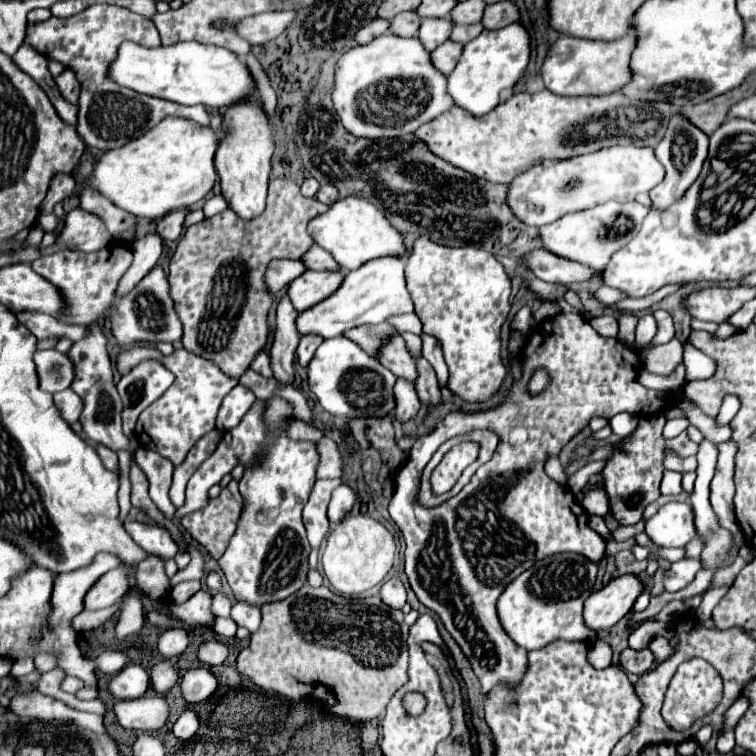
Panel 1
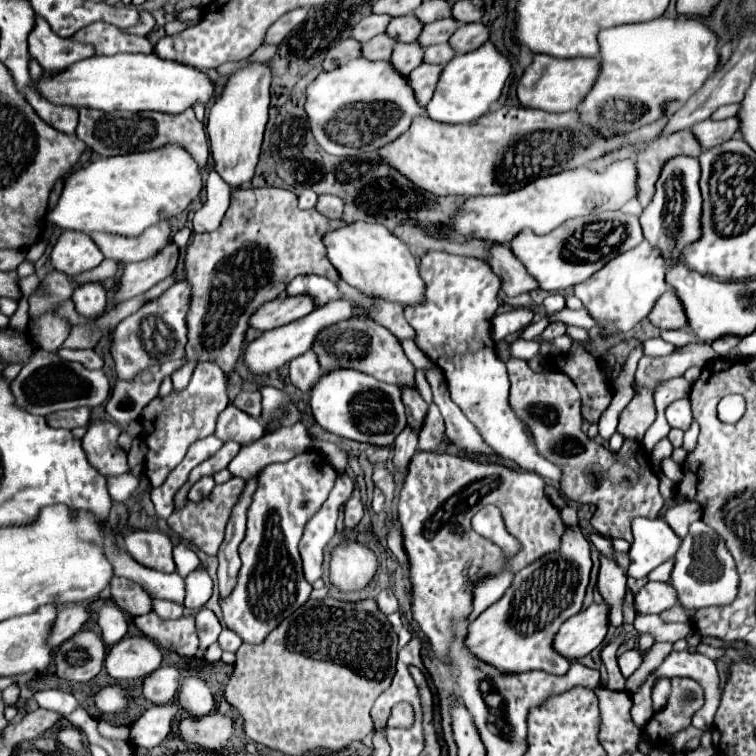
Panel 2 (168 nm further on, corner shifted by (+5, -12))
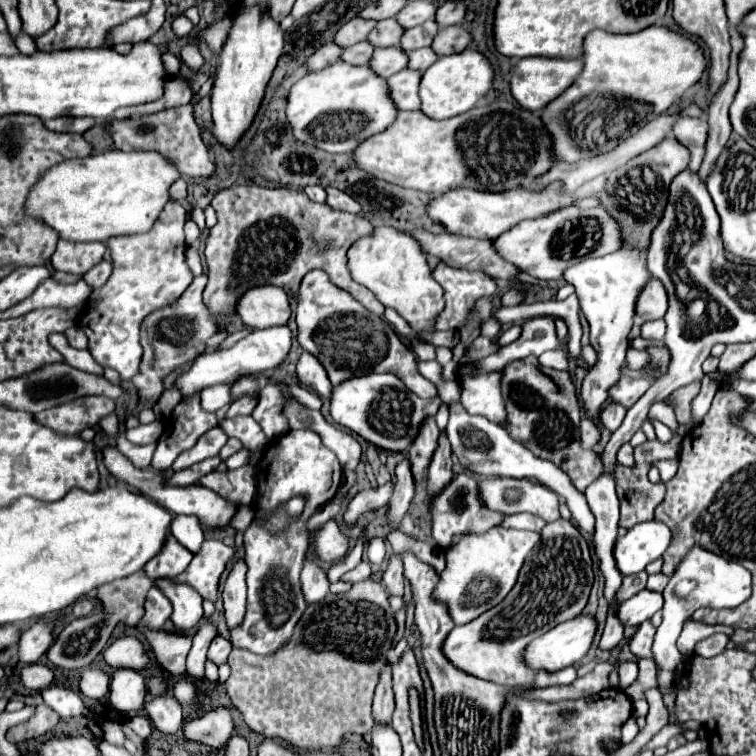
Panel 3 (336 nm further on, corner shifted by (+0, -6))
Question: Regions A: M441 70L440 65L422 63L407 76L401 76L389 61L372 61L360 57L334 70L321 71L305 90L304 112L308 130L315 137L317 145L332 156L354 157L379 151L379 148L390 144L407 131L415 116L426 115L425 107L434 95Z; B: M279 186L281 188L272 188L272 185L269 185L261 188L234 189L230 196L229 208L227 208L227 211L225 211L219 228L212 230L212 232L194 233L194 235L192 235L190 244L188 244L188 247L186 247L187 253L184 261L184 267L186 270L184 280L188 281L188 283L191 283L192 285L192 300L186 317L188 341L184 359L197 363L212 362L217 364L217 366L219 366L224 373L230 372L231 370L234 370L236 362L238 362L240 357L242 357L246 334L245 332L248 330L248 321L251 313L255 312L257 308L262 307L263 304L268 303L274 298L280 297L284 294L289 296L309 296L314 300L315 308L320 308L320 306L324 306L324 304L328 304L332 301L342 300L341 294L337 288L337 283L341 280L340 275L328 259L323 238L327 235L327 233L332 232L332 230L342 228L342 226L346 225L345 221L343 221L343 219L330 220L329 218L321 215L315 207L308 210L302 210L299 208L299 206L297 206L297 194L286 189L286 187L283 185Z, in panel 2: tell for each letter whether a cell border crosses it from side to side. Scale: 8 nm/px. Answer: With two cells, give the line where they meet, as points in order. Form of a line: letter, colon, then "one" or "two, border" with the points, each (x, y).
A: two, border (406, 76), (406, 82), (414, 98), (424, 108)
B: two, border (336, 284), (320, 274), (302, 274), (297, 275), (285, 287), (285, 293)

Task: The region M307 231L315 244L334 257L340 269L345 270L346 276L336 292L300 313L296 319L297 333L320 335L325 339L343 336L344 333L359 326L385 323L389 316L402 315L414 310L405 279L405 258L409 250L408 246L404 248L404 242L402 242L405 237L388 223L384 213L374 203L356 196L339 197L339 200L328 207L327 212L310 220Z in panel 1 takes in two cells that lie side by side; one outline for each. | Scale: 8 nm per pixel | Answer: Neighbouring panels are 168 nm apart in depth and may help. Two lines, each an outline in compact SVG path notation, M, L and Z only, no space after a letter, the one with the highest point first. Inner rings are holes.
M356 196L339 197L327 212L310 220L307 231L314 243L327 250L345 272L357 270L365 262L383 256L406 258L409 250L408 246L404 248L402 242L405 237L388 223L384 213L374 203Z
M383 256L365 262L357 270L347 271L336 292L300 313L296 319L297 333L320 335L325 339L343 336L359 326L385 323L389 316L402 315L413 310L414 304L405 279L405 258Z

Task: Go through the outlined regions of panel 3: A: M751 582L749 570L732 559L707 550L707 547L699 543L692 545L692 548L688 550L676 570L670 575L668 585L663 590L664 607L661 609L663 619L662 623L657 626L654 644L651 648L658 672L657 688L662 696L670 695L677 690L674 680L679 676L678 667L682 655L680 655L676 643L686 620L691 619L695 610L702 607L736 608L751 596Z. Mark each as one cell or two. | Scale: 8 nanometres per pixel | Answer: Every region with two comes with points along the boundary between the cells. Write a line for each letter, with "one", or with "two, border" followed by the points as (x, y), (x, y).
A: one

